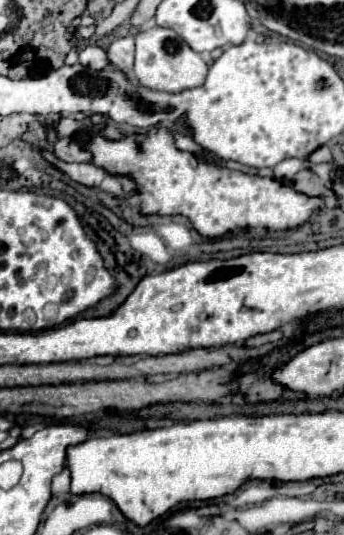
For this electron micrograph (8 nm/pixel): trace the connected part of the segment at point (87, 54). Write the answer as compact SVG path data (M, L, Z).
M89 45L89 47L81 49L79 51L79 61L81 61L81 65L91 67L95 71L103 71L109 65L107 51L101 49L101 47L97 47L97 45Z

